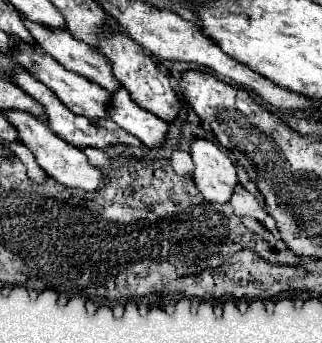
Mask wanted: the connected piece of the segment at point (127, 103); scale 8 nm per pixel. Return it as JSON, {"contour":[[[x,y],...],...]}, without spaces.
{"contour":[[[119,88],[111,94],[113,106],[109,106],[109,118],[117,122],[123,130],[139,138],[145,146],[161,146],[167,134],[167,122],[141,110],[125,88]]]}

